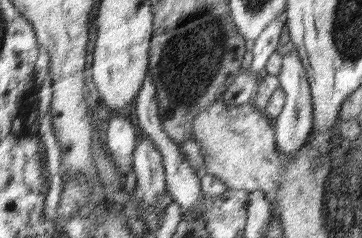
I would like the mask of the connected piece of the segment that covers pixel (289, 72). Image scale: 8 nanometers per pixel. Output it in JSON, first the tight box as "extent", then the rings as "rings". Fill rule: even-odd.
{"extent":[274,44,312,154],"rings":[[[291,44],[282,53],[282,68],[279,79],[279,89],[284,92],[284,107],[276,117],[274,125],[274,143],[276,147],[285,154],[296,153],[302,146],[307,145],[306,139],[312,131],[312,97],[310,83],[306,77],[306,69],[302,66],[301,58]]]}

